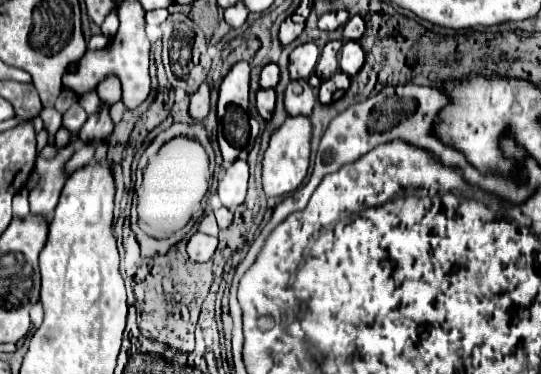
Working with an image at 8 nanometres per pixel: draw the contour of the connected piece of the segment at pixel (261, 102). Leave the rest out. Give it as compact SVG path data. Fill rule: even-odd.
M260 89L256 93L256 107L258 107L258 113L264 117L264 119L270 119L272 117L272 111L274 111L274 105L276 105L276 93L274 89Z

